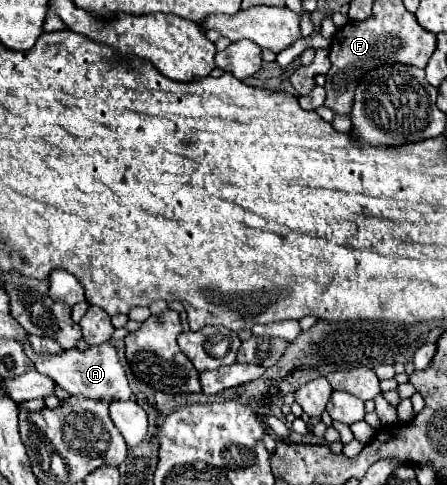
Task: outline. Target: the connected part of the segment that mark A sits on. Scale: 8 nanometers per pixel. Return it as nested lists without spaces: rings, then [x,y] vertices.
[[[26,341],[26,353],[34,361],[36,371],[52,377],[70,395],[80,395],[86,399],[106,399],[110,403],[118,401],[118,399],[130,399],[130,395],[132,395],[126,375],[124,375],[124,369],[118,361],[116,349],[108,343],[94,345],[86,353],[82,353],[78,349],[70,349],[70,351],[64,351],[62,355],[46,355],[44,357],[44,355],[34,355],[34,351],[30,349],[30,343]]]

